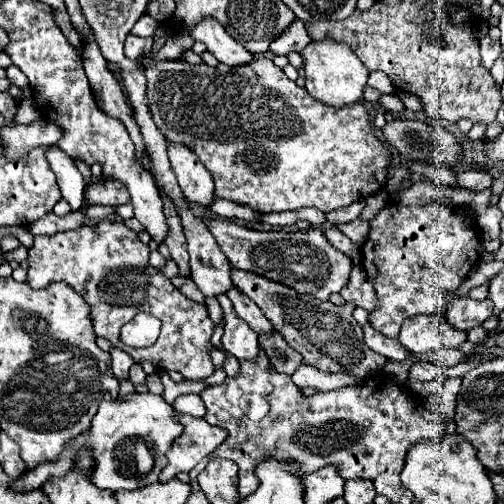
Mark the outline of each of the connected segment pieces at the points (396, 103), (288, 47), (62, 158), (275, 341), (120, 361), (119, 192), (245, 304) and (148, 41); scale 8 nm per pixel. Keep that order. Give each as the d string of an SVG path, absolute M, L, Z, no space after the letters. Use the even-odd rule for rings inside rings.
M395 94L381 96L381 98L379 98L379 104L381 104L385 110L391 110L391 112L401 112L401 110L405 110L403 104L401 104L401 100L399 100Z
M297 20L287 32L283 32L283 36L279 36L271 42L269 50L277 56L287 56L289 52L301 52L309 42L311 42L311 38L307 36L305 22Z
M57 146L47 150L47 160L51 164L51 170L57 174L57 182L59 182L63 200L69 202L71 210L79 210L83 206L85 184L83 184L83 176L77 170L75 162Z
M277 332L273 336L259 340L259 346L267 352L267 356L269 356L269 360L277 372L293 374L295 368L303 362L301 354L295 352L293 348L289 348L289 344Z
M117 348L111 350L111 370L117 380L127 380L129 378L129 368L133 366L133 358Z
M109 180L107 184L91 184L85 192L85 200L89 204L103 204L103 206L121 206L129 204L131 196L127 196L127 188L117 180Z
M231 288L227 292L227 296L233 302L233 308L235 308L237 316L243 318L257 334L267 336L267 334L273 332L273 324L263 316L263 312L259 310L259 306L253 300L249 300L243 292L239 292L237 288Z
M129 34L125 40L125 56L131 60L141 60L151 48L153 48L153 38L139 38Z

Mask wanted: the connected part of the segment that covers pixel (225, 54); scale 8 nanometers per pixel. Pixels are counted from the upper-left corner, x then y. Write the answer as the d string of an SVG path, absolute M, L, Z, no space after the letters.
M205 18L197 26L189 28L189 36L203 42L209 52L227 66L243 66L255 58L237 40L233 40L215 18Z

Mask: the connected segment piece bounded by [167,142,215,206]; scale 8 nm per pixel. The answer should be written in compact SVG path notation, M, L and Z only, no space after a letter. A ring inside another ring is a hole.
M169 142L169 160L173 166L173 172L177 174L179 186L189 202L197 202L207 206L213 198L213 178L209 170L201 164L201 160L195 156L193 150L189 150L185 144Z

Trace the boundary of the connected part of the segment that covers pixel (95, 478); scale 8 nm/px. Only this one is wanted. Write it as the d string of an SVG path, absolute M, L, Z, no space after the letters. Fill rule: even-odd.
M151 392L133 394L125 402L119 402L107 396L99 402L99 410L85 434L71 440L67 444L67 450L63 450L57 460L43 462L41 466L25 472L21 478L17 478L11 484L11 488L17 492L31 492L31 490L39 490L49 478L63 478L75 466L79 452L89 446L91 448L89 456L93 458L93 472L89 478L97 488L105 488L111 492L135 490L157 480L161 468L167 462L165 452L171 448L173 440L181 432L183 432L183 426L175 420L175 410L163 400L163 396L155 396ZM143 446L149 450L151 460L153 460L153 466L149 470L143 470L139 462L135 460L139 448Z

